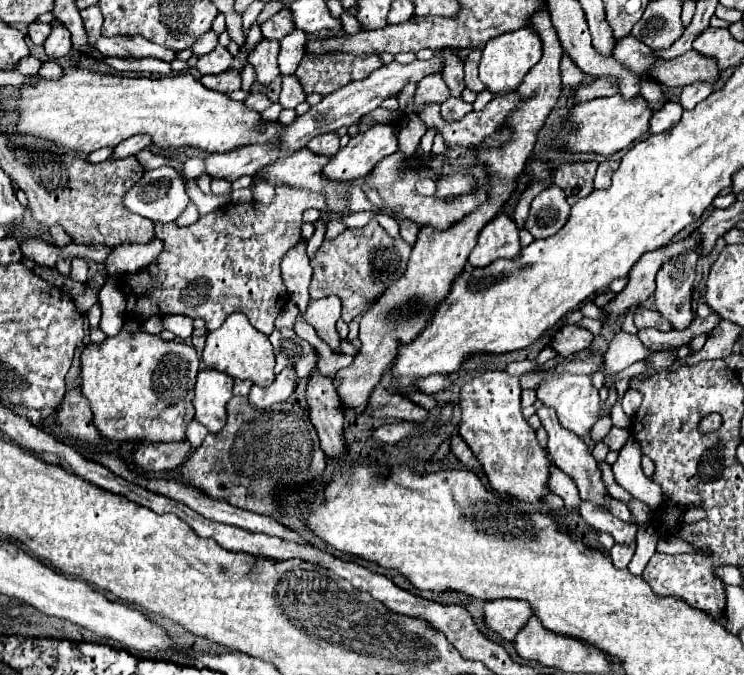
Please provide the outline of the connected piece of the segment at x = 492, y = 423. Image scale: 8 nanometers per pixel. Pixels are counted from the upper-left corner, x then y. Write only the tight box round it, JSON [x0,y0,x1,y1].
[460,372,550,504]

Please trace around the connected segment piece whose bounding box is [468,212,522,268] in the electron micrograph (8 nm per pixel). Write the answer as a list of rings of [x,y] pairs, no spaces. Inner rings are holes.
[[[500,212],[480,232],[468,262],[472,266],[488,266],[498,258],[510,258],[520,252],[520,236],[514,220]]]

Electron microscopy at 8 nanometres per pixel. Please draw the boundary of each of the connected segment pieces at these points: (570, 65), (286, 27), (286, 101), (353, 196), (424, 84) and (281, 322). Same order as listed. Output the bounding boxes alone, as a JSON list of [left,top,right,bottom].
[[560,56,588,92],[260,8,296,40],[279,74,306,109],[342,188,374,214],[414,72,450,114],[276,300,298,328]]

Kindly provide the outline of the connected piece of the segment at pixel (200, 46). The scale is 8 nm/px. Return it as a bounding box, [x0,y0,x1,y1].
[192,30,218,56]

